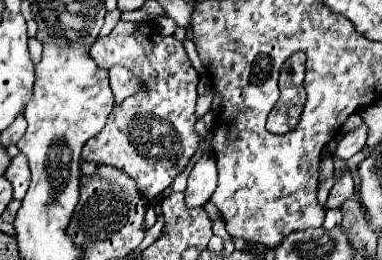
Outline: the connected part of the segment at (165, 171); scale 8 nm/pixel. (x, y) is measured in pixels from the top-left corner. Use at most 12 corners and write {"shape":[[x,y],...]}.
{"shape":[[118,22],[90,56],[144,88],[114,104],[82,160],[154,200],[198,148],[200,76],[182,42]]}

